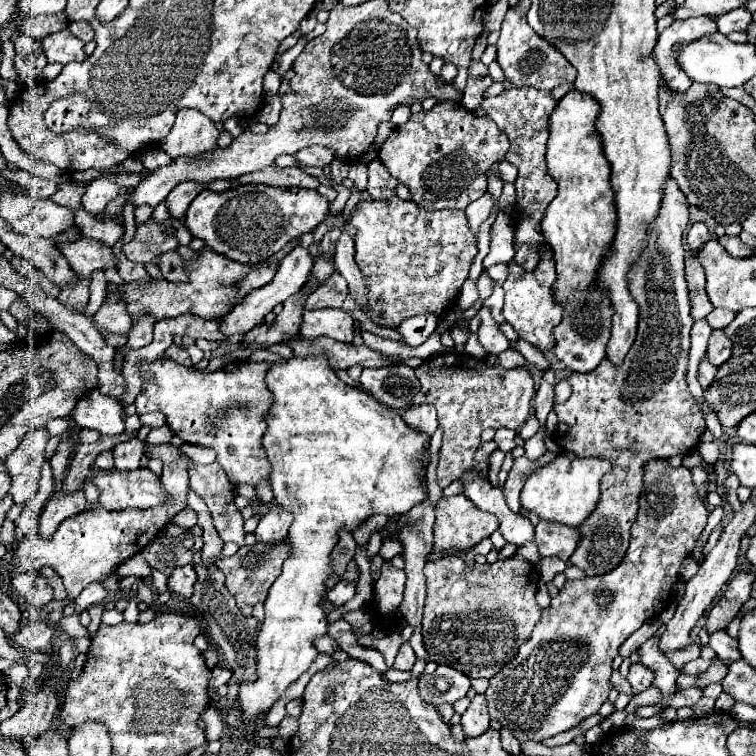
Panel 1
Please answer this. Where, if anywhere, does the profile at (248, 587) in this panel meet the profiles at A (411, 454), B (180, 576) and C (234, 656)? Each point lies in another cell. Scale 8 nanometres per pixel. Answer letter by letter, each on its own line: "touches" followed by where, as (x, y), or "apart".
A: touches (281, 568)
B: apart
C: touches (226, 586)

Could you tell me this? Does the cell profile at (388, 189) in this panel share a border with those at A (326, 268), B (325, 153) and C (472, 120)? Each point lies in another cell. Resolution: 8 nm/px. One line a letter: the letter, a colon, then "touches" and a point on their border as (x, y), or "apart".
A: apart
B: apart
C: touches (388, 171)

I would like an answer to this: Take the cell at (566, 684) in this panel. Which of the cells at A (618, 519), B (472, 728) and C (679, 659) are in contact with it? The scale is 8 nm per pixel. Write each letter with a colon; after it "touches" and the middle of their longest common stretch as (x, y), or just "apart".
A: touches (634, 519)
B: touches (487, 706)
C: apart

